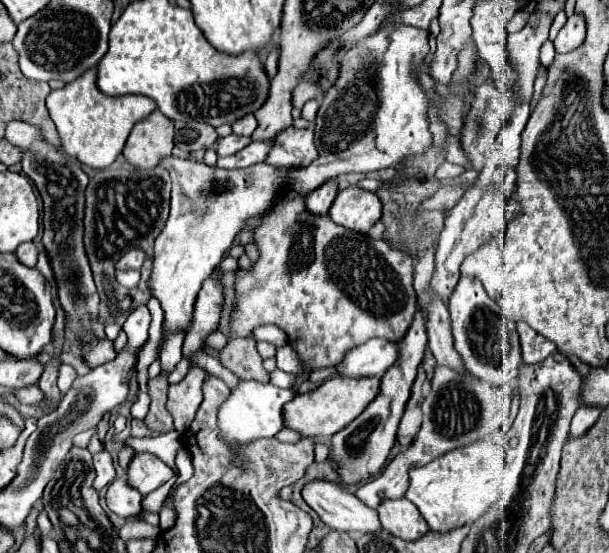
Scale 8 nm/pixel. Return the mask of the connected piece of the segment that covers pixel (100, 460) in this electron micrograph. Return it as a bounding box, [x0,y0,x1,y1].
[93,450,115,492]

